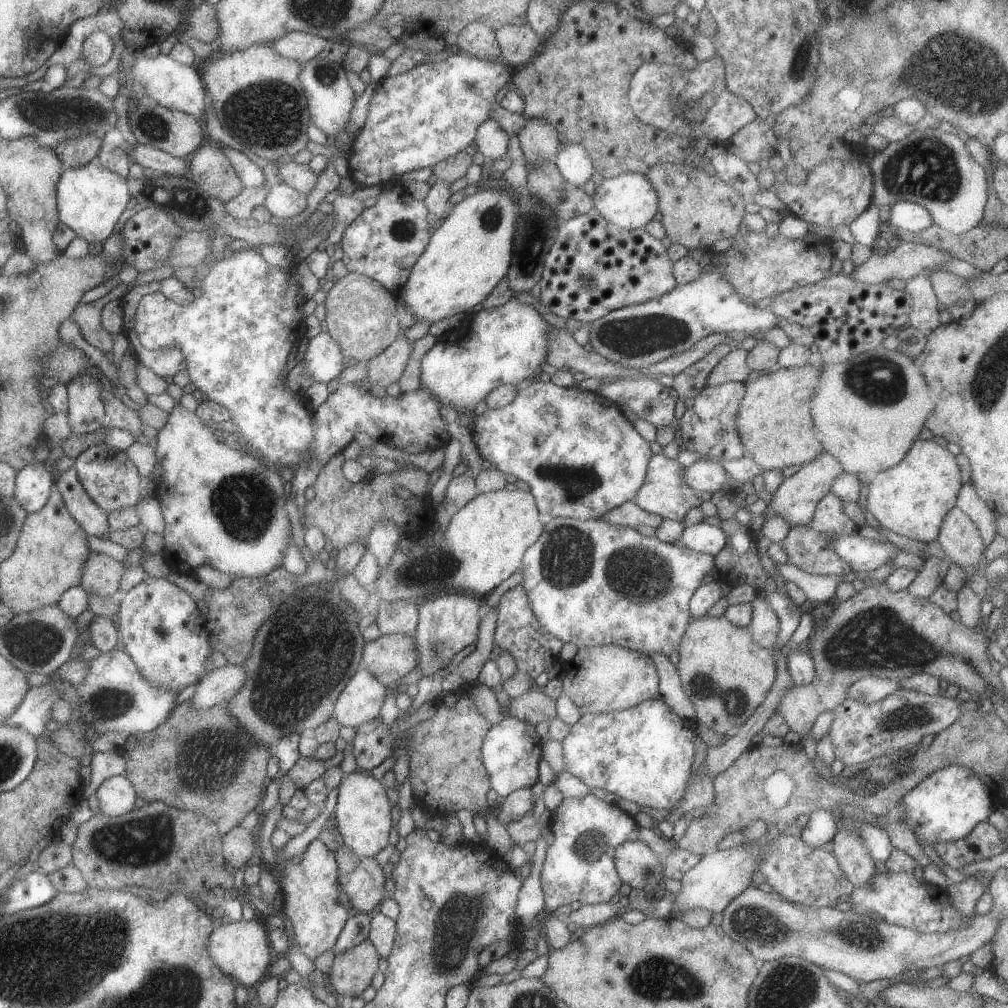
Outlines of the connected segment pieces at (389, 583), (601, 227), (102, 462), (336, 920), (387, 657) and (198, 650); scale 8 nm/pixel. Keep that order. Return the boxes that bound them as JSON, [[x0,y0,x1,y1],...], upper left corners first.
[[371,486,543,602],[539,210,676,325],[74,443,143,512],[270,829,351,960],[362,634,417,687],[117,577,211,692]]

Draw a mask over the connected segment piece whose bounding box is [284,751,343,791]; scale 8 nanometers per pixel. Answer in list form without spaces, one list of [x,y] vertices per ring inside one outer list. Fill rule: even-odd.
[[[336,751],[336,753],[325,760],[319,760],[319,758],[305,758],[299,757],[299,760],[293,764],[293,766],[284,774],[287,778],[291,778],[291,782],[295,784],[297,790],[303,790],[307,784],[323,776],[323,772],[331,766],[337,766],[341,764],[343,760],[343,753]]]

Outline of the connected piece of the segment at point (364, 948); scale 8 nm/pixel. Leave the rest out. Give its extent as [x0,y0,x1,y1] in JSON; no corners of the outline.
[327,939,380,998]

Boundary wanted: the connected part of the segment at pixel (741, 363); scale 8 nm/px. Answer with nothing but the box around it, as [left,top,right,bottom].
[705,349,750,386]

